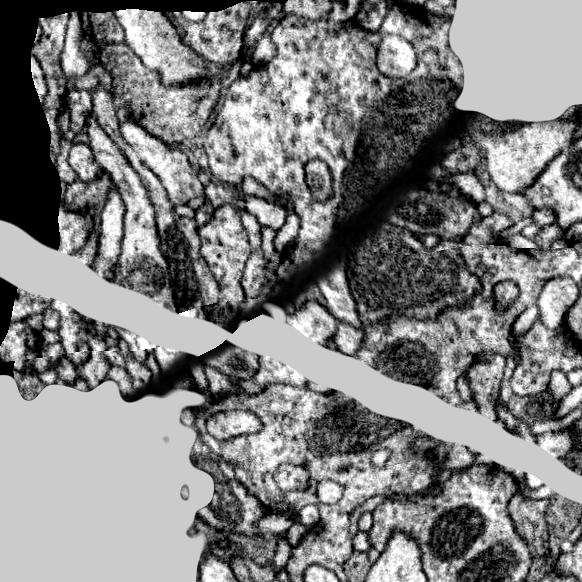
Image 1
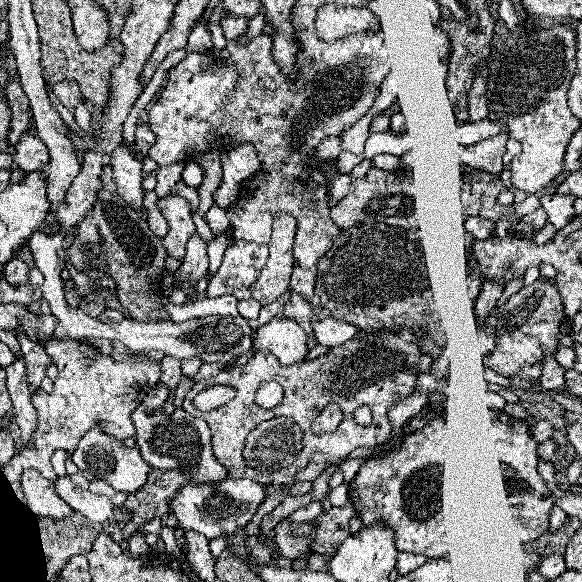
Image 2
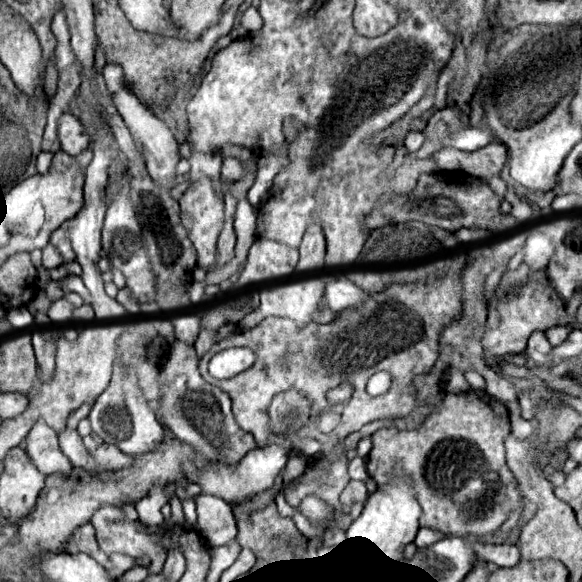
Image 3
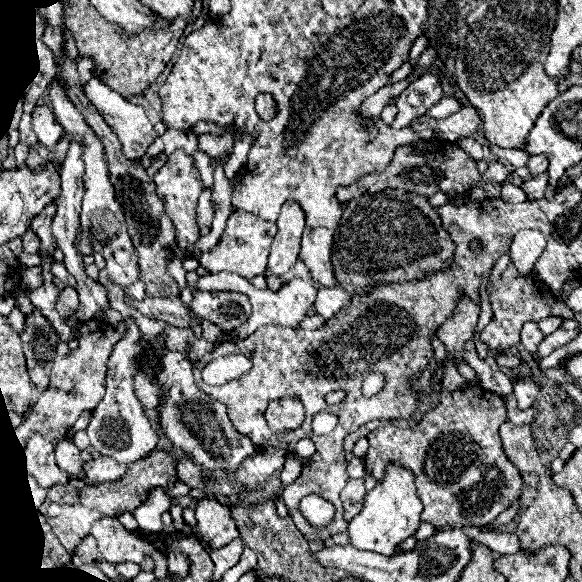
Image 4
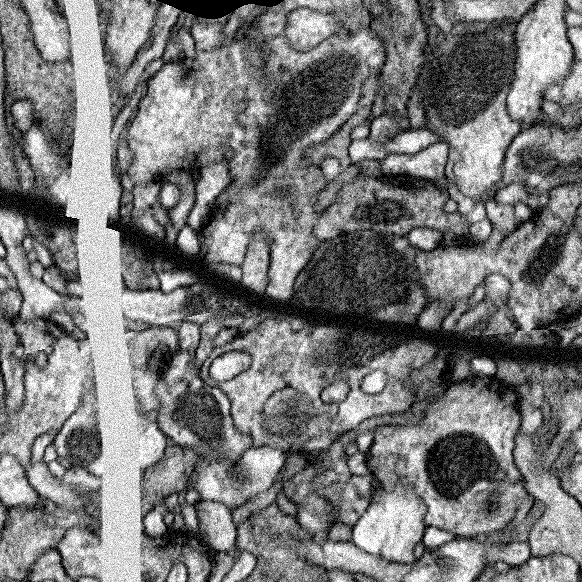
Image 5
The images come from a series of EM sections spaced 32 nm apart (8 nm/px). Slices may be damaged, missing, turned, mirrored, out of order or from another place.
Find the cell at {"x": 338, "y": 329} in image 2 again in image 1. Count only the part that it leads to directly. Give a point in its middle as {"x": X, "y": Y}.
{"x": 349, "y": 339}

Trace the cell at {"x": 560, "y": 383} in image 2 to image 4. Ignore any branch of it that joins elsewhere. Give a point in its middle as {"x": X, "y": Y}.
{"x": 532, "y": 336}

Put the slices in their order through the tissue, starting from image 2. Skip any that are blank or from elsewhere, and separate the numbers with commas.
2, 5, 3, 4, 1

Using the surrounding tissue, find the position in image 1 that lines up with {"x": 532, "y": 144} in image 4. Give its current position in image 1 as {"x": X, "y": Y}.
{"x": 541, "y": 194}

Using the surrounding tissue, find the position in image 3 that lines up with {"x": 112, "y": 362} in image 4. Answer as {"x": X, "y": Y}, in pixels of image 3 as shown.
{"x": 118, "y": 346}

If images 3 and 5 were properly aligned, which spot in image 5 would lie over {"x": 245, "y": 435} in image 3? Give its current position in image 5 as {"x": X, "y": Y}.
{"x": 244, "y": 435}

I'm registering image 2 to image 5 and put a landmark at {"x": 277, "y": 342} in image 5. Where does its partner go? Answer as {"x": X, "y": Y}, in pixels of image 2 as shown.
{"x": 267, "y": 375}

